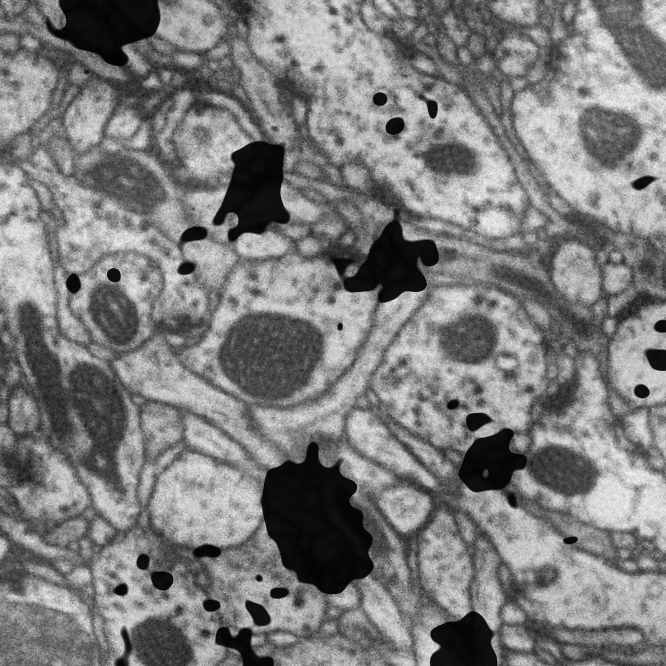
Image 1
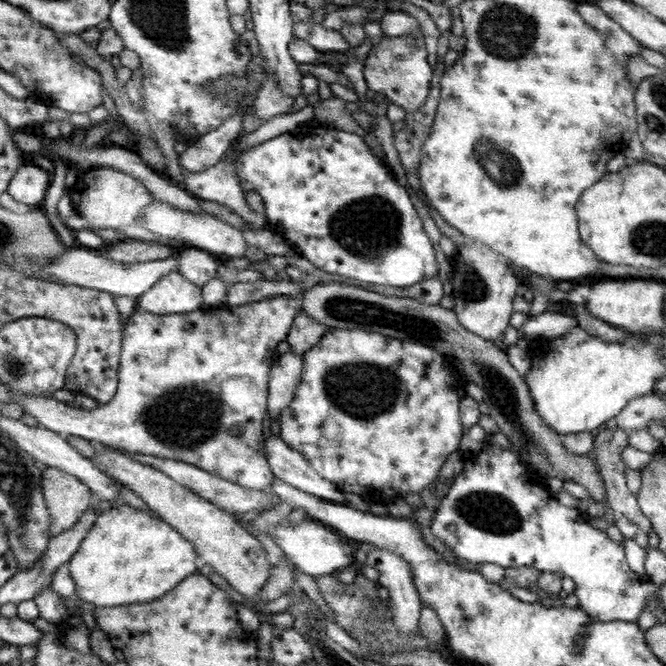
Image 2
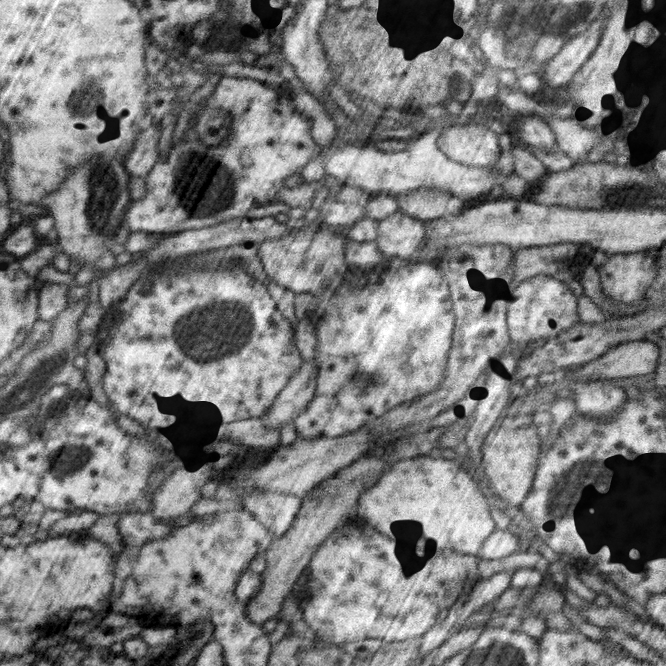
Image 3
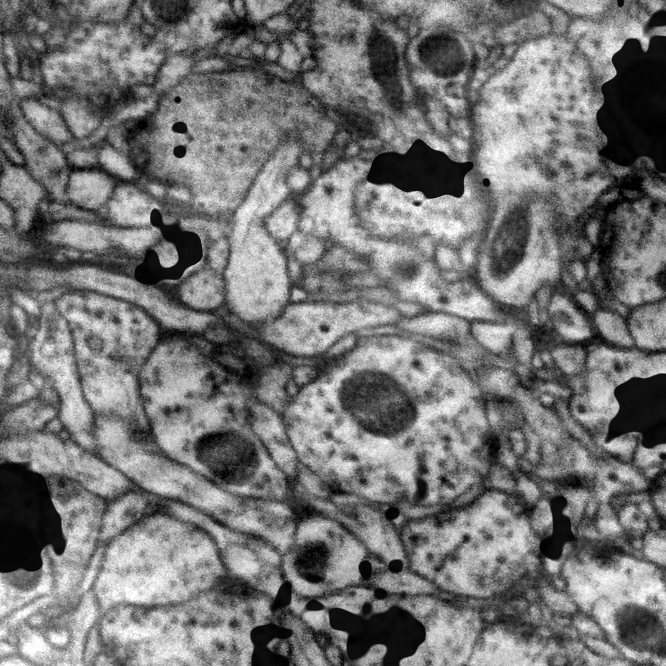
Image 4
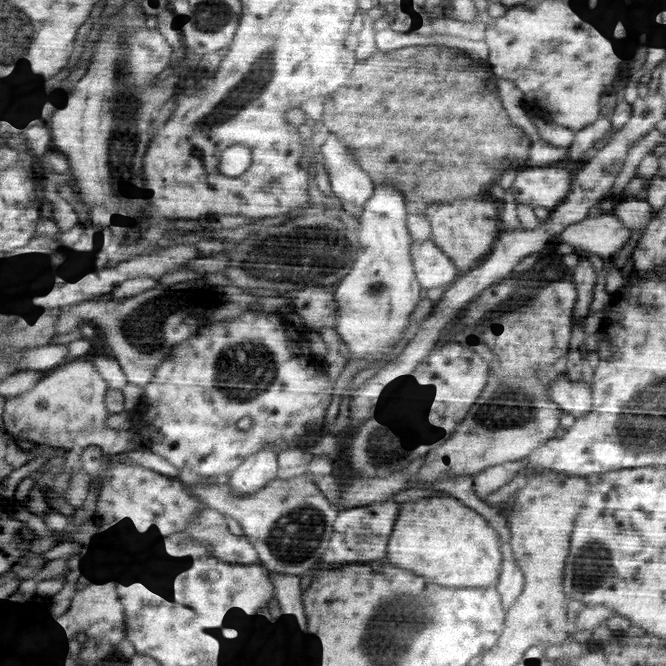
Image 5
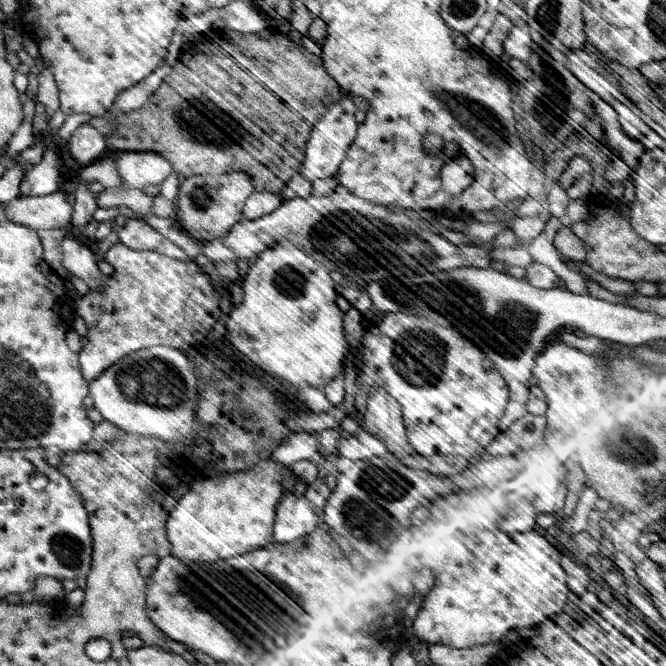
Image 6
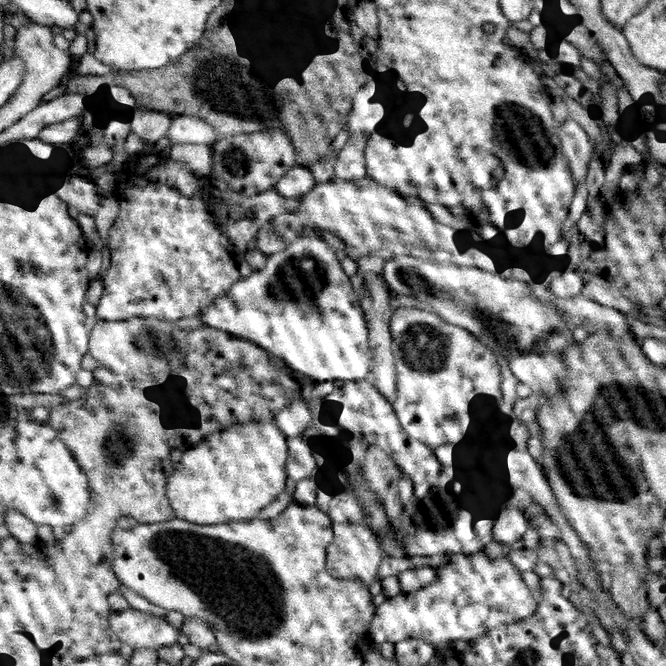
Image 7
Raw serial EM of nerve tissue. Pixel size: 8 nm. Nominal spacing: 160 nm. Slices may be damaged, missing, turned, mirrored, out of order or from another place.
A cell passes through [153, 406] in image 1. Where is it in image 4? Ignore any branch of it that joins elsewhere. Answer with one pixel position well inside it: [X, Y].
[72, 518]

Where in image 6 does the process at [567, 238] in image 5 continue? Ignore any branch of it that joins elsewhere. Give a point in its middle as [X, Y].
[54, 212]

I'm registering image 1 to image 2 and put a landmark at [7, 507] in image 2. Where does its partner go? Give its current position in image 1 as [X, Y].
[92, 438]

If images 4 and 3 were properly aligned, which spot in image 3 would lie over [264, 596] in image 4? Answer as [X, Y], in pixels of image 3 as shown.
[315, 526]

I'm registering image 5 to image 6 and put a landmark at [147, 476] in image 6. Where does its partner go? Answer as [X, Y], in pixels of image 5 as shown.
[512, 495]

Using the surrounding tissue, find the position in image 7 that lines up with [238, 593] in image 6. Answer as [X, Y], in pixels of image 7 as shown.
[220, 564]

